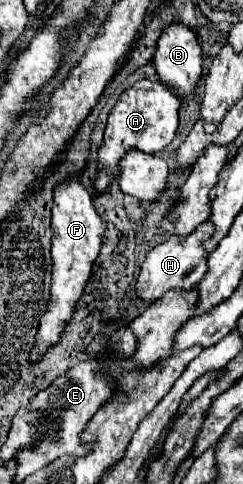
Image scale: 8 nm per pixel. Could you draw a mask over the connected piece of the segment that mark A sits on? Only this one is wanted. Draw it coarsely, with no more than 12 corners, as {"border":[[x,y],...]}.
{"border":[[158,81],[130,87],[108,117],[94,189],[106,193],[130,151],[176,135],[180,99]]}

